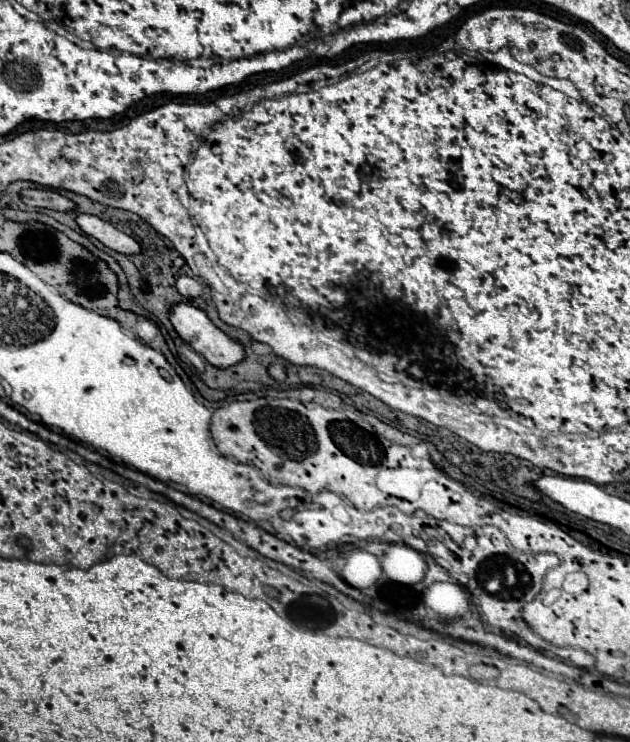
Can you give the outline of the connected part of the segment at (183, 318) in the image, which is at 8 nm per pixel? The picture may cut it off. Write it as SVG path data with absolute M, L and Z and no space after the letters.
M173 305L171 323L179 337L217 369L233 367L245 359L245 347L215 327L207 313L193 305Z

